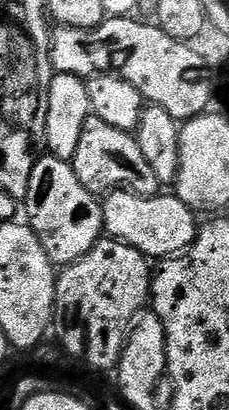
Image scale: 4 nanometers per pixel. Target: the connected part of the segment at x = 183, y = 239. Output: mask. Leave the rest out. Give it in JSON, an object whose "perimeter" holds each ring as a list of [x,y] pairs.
{"perimeter":[[[115,190],[101,201],[101,206],[105,235],[140,250],[147,258],[173,258],[185,253],[198,237],[199,217],[193,208],[180,202],[177,194],[138,196],[134,192]]]}

